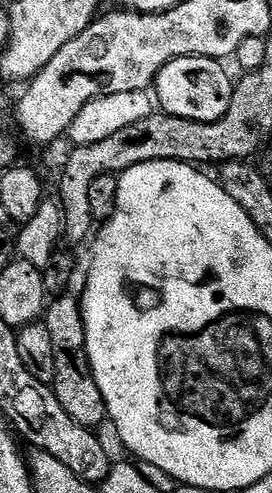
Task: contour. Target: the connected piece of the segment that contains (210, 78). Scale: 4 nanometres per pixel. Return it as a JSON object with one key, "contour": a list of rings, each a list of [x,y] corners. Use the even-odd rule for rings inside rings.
{"contour":[[[179,58],[166,68],[156,78],[154,83],[154,98],[159,109],[170,116],[178,116],[195,122],[217,122],[226,116],[232,107],[232,91],[234,82],[228,79],[221,63],[215,58]]]}

